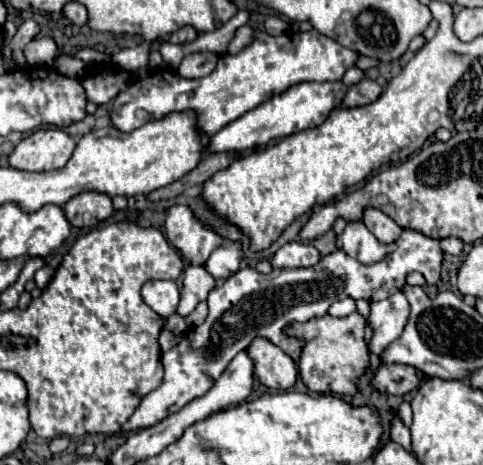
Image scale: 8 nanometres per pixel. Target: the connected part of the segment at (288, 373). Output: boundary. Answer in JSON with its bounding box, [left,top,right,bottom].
[246,337,298,391]

